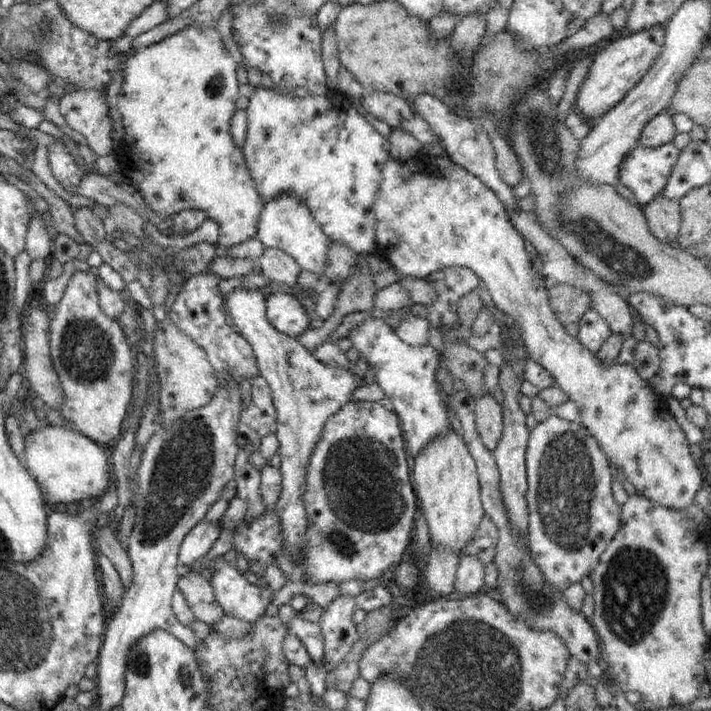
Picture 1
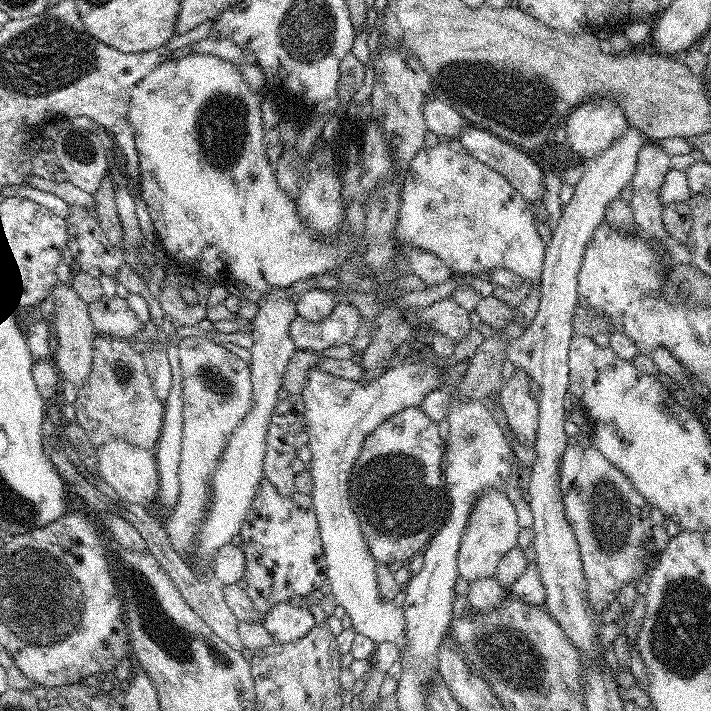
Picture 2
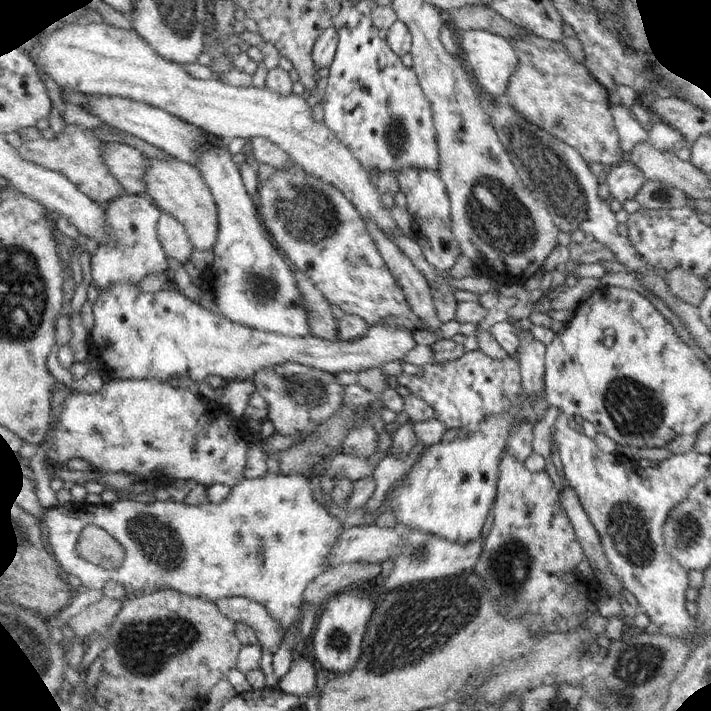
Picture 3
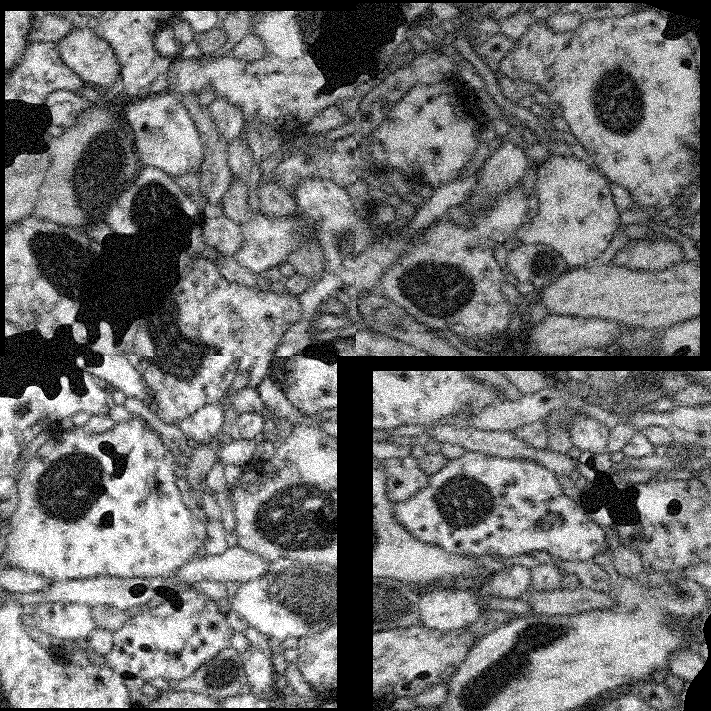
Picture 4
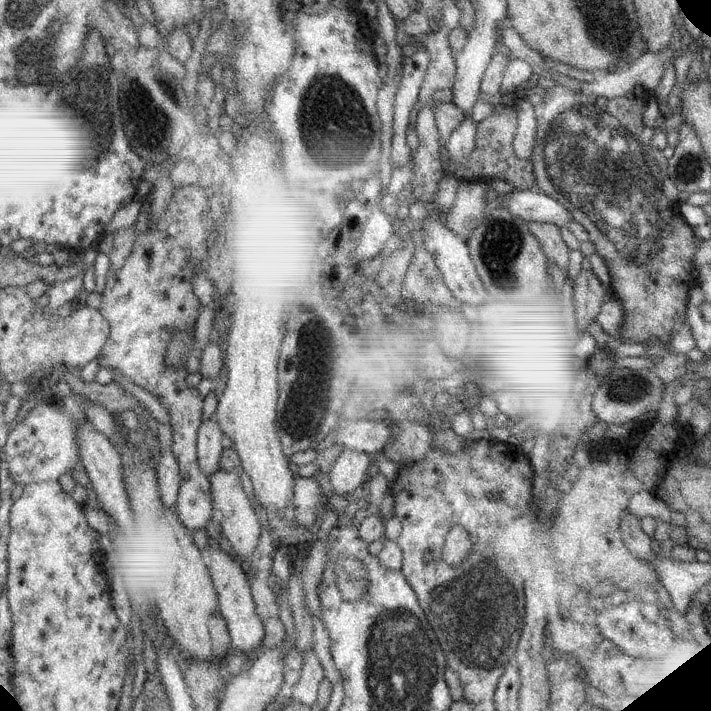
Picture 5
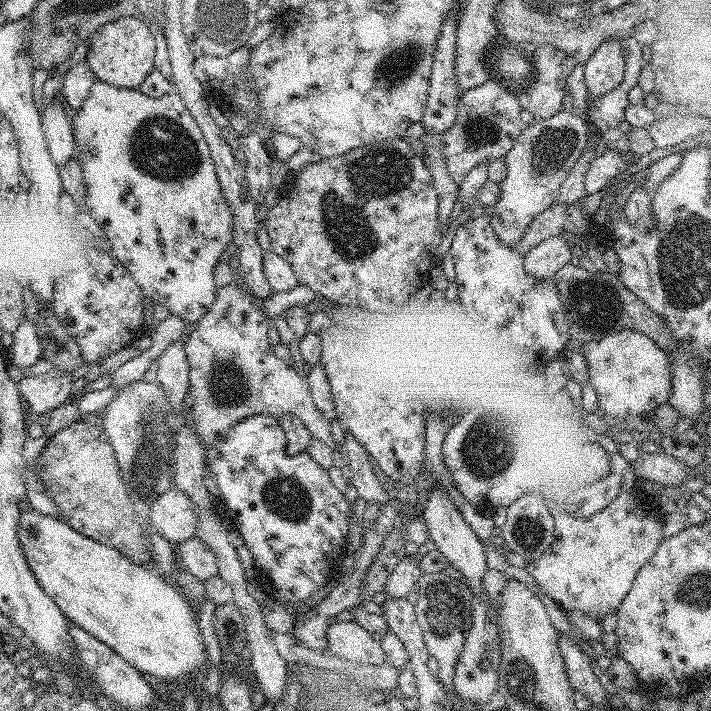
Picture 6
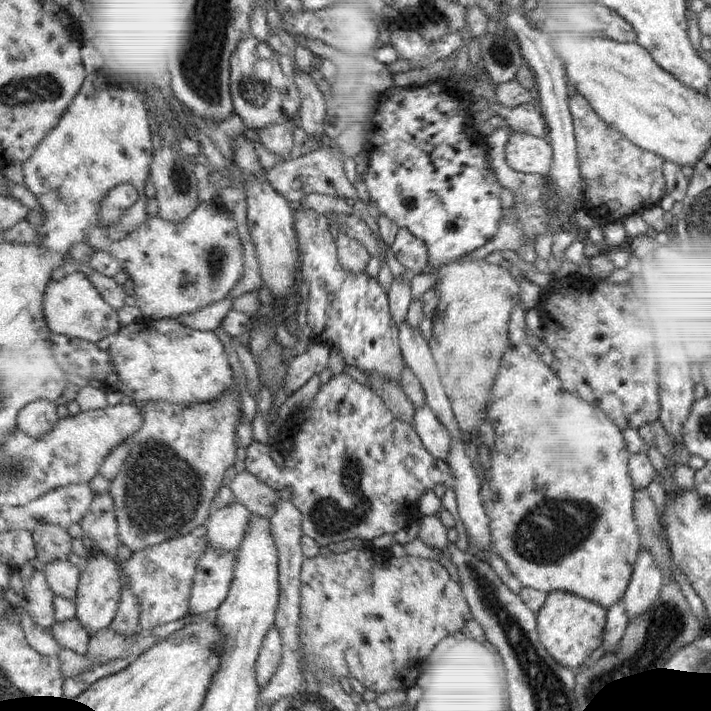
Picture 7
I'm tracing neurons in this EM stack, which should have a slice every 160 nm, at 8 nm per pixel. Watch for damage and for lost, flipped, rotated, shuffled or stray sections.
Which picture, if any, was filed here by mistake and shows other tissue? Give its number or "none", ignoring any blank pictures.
5

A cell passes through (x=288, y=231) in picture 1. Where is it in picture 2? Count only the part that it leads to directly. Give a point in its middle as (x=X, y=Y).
(x=318, y=195)

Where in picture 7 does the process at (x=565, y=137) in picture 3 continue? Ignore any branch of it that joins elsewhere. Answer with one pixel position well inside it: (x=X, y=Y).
(x=622, y=179)

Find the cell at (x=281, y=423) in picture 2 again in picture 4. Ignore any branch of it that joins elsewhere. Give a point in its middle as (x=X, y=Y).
(x=405, y=478)

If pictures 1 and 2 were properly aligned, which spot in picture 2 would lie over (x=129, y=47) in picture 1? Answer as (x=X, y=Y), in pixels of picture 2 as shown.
(x=139, y=63)

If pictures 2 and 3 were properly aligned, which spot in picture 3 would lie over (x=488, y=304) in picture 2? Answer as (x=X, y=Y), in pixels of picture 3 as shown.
(x=390, y=418)

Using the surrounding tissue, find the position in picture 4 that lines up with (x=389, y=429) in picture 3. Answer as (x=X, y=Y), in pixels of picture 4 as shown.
(x=265, y=257)

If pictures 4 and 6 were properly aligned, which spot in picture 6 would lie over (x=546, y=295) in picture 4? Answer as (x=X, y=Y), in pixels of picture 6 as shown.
(x=501, y=555)

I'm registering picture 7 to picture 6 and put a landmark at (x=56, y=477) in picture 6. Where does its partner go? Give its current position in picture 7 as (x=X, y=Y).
(x=644, y=184)

